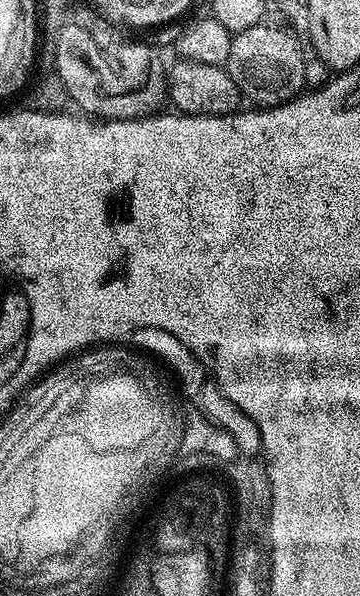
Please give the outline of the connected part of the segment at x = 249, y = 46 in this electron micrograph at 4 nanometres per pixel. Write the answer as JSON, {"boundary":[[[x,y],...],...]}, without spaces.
{"boundary":[[[262,23],[256,25],[255,27],[247,27],[247,31],[243,31],[242,33],[234,33],[233,34],[233,42],[231,43],[231,55],[229,56],[227,62],[227,70],[231,79],[234,80],[234,83],[240,89],[240,96],[242,98],[247,99],[250,97],[250,102],[256,103],[261,107],[272,107],[274,105],[282,105],[284,101],[290,101],[291,98],[298,96],[306,88],[305,85],[305,53],[301,50],[301,45],[297,42],[297,37],[293,33],[288,33],[285,29],[280,29],[277,25],[269,25],[270,23]]]}

